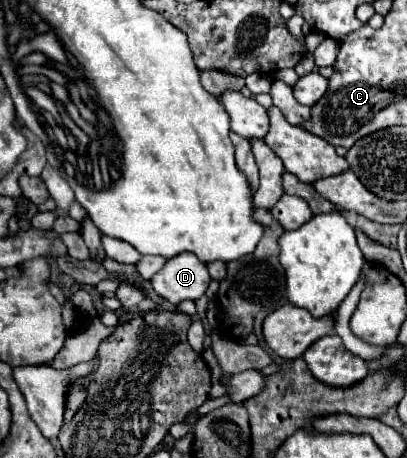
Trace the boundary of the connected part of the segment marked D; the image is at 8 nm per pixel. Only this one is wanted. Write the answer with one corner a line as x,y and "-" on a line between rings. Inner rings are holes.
180,253
180,257
172,257
166,265
150,279
152,289
172,305
202,297
210,283
210,273
206,265
194,253

